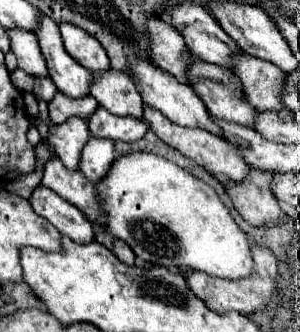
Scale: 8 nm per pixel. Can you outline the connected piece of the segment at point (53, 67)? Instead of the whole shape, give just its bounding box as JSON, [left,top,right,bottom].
[36,16,92,98]

